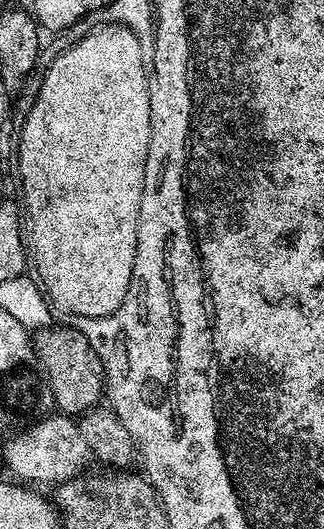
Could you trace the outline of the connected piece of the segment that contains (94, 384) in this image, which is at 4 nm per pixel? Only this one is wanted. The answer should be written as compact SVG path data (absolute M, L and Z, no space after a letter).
M52 323L34 334L35 358L45 378L49 397L59 404L58 412L63 415L82 415L100 404L105 393L105 378L101 359L89 347L85 335L70 324Z

